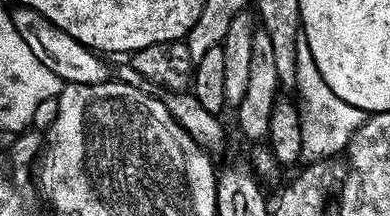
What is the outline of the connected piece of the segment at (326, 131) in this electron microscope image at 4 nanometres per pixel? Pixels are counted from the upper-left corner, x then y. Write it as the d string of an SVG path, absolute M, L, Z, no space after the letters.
M301 32L296 36L296 76L296 91L302 97L302 158L311 163L333 159L333 154L341 155L350 145L350 137L366 123L368 115L365 110L340 100L340 96L328 88L312 60L312 48Z

